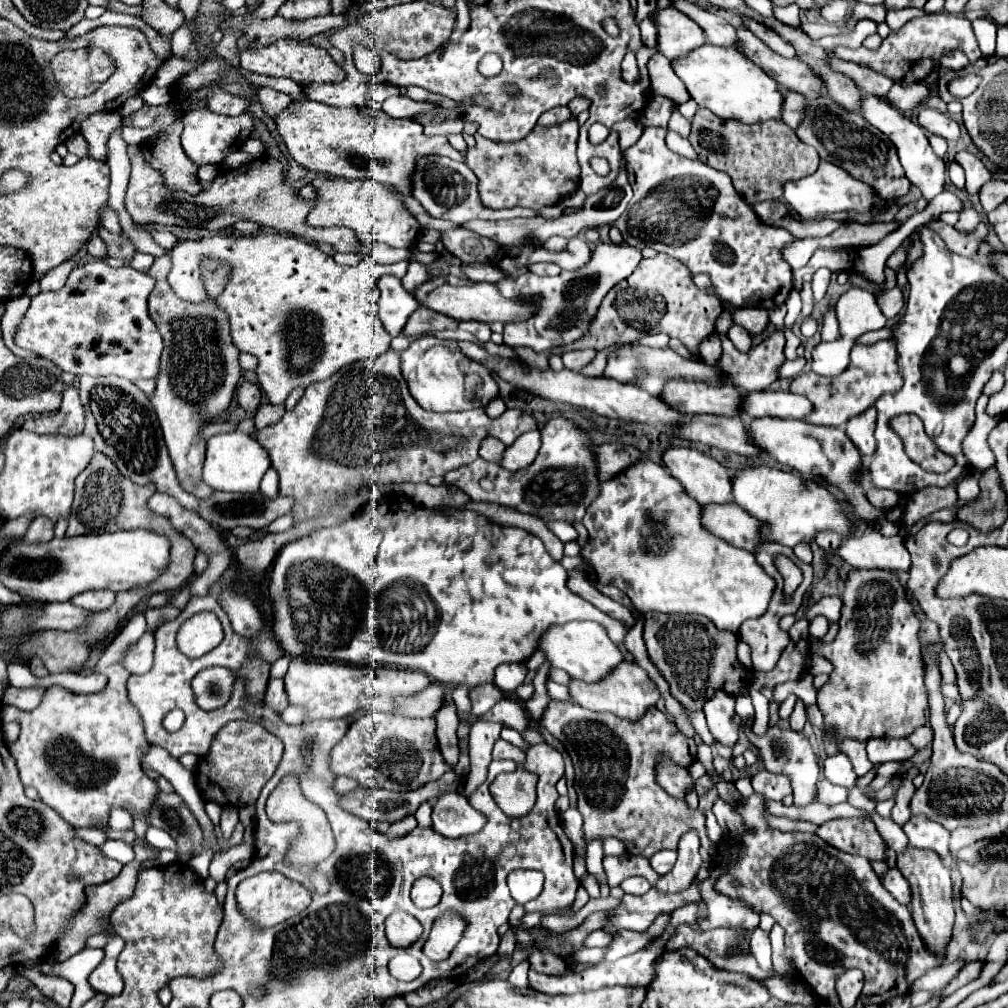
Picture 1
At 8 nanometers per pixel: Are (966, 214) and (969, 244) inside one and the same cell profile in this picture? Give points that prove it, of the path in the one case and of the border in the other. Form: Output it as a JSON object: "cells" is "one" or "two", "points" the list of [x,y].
{"cells":"two","points":[[955,226],[962,232],[969,234],[974,231],[974,228],[977,228],[982,222],[985,221]]}

